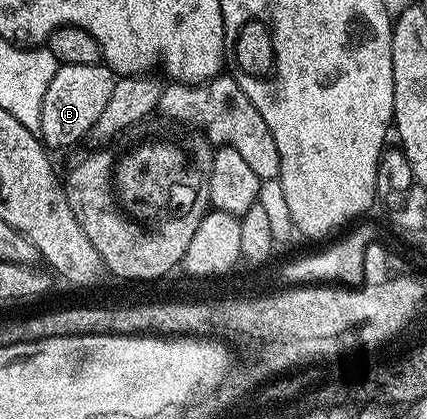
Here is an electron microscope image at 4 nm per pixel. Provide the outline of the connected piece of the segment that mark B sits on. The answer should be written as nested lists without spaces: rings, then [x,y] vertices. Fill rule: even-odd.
[[[58,64],[55,79],[43,95],[43,116],[40,117],[42,142],[50,150],[65,149],[76,141],[92,134],[99,115],[111,103],[111,91],[115,91],[118,78],[108,65],[62,65]],[[53,148],[53,149],[52,149]]]

